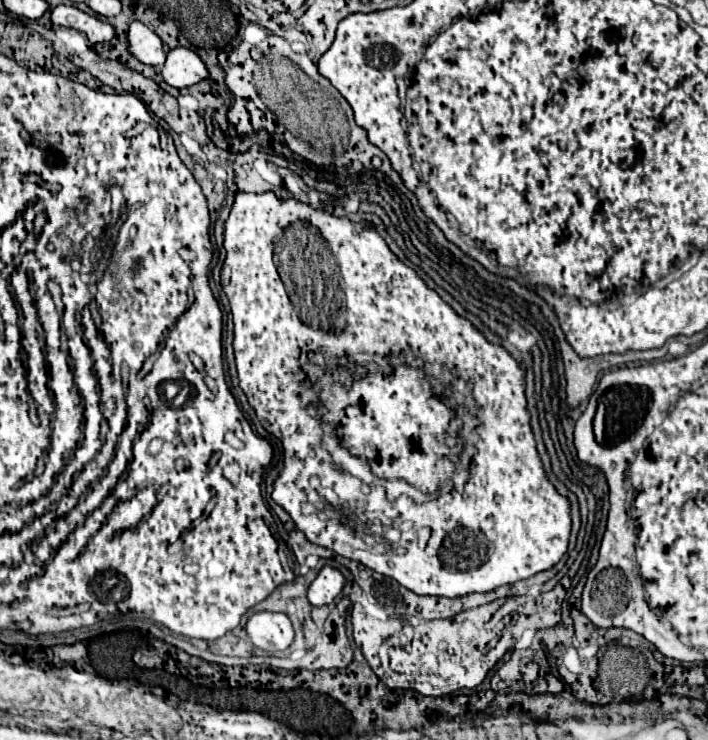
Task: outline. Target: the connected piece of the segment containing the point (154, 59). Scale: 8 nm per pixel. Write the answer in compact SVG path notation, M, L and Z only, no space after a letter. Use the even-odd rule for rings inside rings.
M131 22L127 30L127 52L143 64L163 66L165 50L161 38L141 22Z

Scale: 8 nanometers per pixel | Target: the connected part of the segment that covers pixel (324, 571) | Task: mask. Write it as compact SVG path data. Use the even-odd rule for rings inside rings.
M323 566L323 568L317 572L315 580L311 582L311 586L309 586L309 590L307 590L307 598L309 598L309 602L311 602L313 606L331 604L331 602L339 596L339 592L343 590L345 582L347 582L345 576L343 576L337 568L333 568L333 566Z

